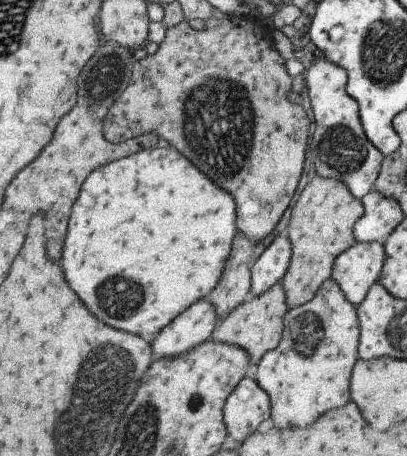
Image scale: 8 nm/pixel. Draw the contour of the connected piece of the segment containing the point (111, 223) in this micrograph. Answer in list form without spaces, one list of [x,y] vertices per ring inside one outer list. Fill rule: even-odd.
[[[151,148],[143,150],[139,154],[133,154],[129,158],[121,158],[109,166],[103,166],[101,170],[93,172],[93,178],[85,182],[85,190],[81,190],[81,198],[77,200],[77,206],[73,208],[73,218],[69,222],[69,238],[65,244],[65,254],[63,254],[63,266],[65,266],[65,276],[69,278],[69,286],[77,290],[77,296],[101,318],[103,322],[109,322],[111,326],[117,326],[121,330],[133,332],[137,336],[143,336],[147,342],[155,342],[161,330],[172,324],[177,317],[180,317],[187,309],[191,308],[196,302],[203,301],[211,294],[211,290],[220,284],[224,276],[224,270],[228,265],[229,256],[232,256],[233,240],[237,234],[237,206],[235,200],[229,192],[221,190],[213,180],[209,180],[195,164],[191,164],[179,150],[175,148]],[[111,312],[129,312],[129,318],[119,318],[111,316]]]

